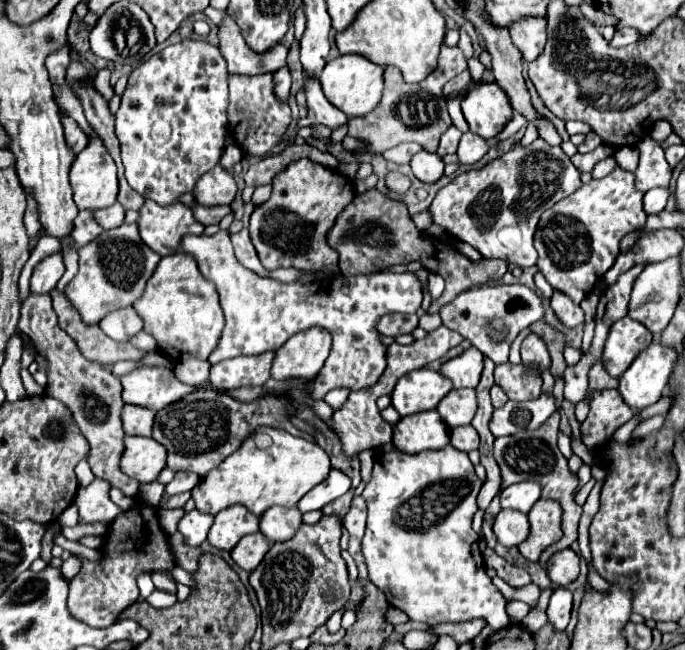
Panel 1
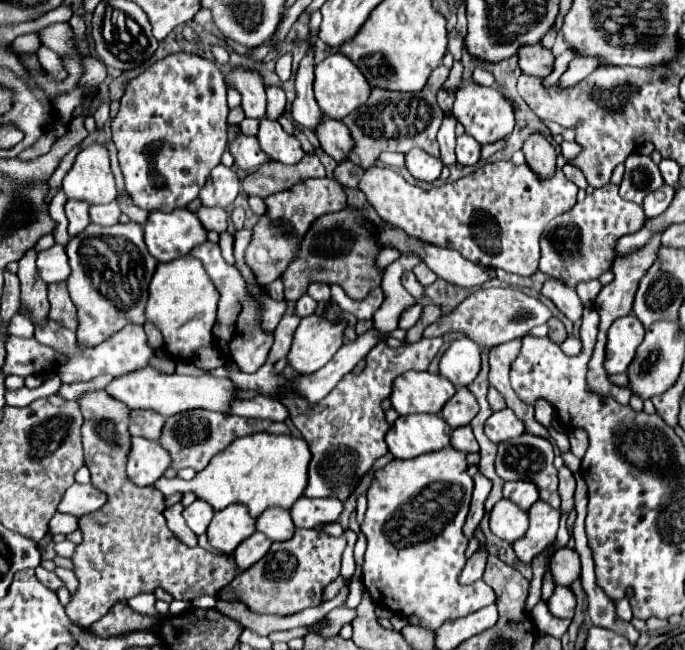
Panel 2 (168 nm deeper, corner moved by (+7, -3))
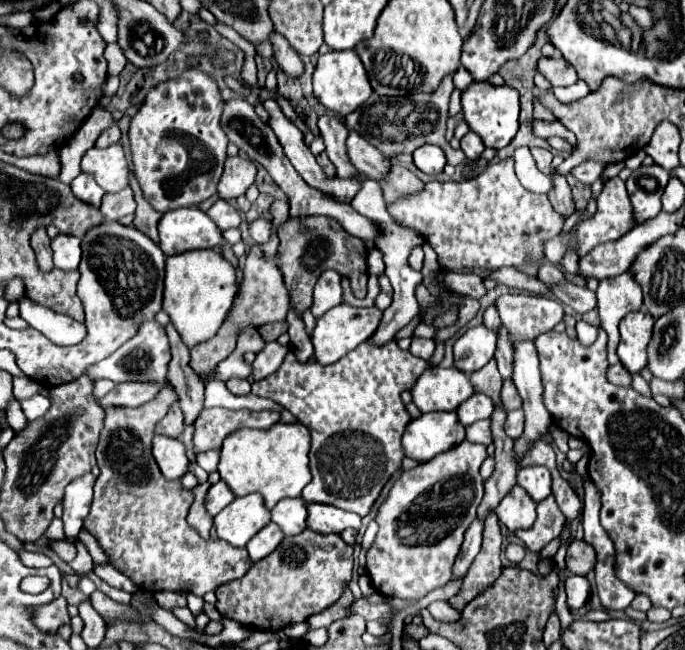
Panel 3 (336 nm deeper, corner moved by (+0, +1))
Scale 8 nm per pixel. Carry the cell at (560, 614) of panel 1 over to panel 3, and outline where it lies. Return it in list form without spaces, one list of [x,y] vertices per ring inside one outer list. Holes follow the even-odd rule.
[[[570,575],[566,579],[566,605],[568,605],[568,609],[572,609],[572,611],[582,609],[588,601],[588,593],[590,593],[590,583],[586,577]]]

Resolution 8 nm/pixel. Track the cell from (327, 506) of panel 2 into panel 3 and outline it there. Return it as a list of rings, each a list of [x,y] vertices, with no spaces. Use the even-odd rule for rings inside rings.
[[[308,503],[308,527],[318,533],[340,533],[346,527],[358,529],[360,515],[322,503]]]

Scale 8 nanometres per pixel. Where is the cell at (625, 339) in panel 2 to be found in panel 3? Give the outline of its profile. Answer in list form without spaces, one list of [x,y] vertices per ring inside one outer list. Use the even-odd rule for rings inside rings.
[[[634,311],[628,313],[620,321],[620,345],[618,345],[618,357],[622,365],[630,373],[638,373],[646,367],[646,347],[652,337],[654,317],[646,311]]]

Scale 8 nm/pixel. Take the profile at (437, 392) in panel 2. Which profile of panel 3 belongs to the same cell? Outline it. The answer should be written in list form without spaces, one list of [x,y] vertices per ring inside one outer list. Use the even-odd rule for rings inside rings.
[[[434,367],[424,371],[410,389],[414,405],[422,413],[430,411],[456,411],[456,407],[466,401],[474,389],[468,377],[456,367]]]

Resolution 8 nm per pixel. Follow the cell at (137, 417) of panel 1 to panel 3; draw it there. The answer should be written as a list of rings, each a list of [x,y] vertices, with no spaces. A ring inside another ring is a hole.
[[[174,403],[174,405],[170,405],[168,415],[162,421],[158,421],[156,433],[166,435],[166,437],[178,437],[182,433],[182,427],[184,427],[184,415],[182,415],[178,403]]]

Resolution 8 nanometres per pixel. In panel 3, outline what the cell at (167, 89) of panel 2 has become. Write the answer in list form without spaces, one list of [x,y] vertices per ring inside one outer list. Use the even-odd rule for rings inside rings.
[[[186,69],[182,75],[162,81],[154,85],[138,109],[138,113],[130,119],[128,139],[134,163],[134,175],[142,187],[146,201],[160,213],[180,209],[180,207],[194,207],[204,199],[216,193],[216,183],[220,179],[220,171],[224,169],[228,137],[220,127],[220,117],[224,111],[224,99],[216,81],[200,71],[200,69]]]

